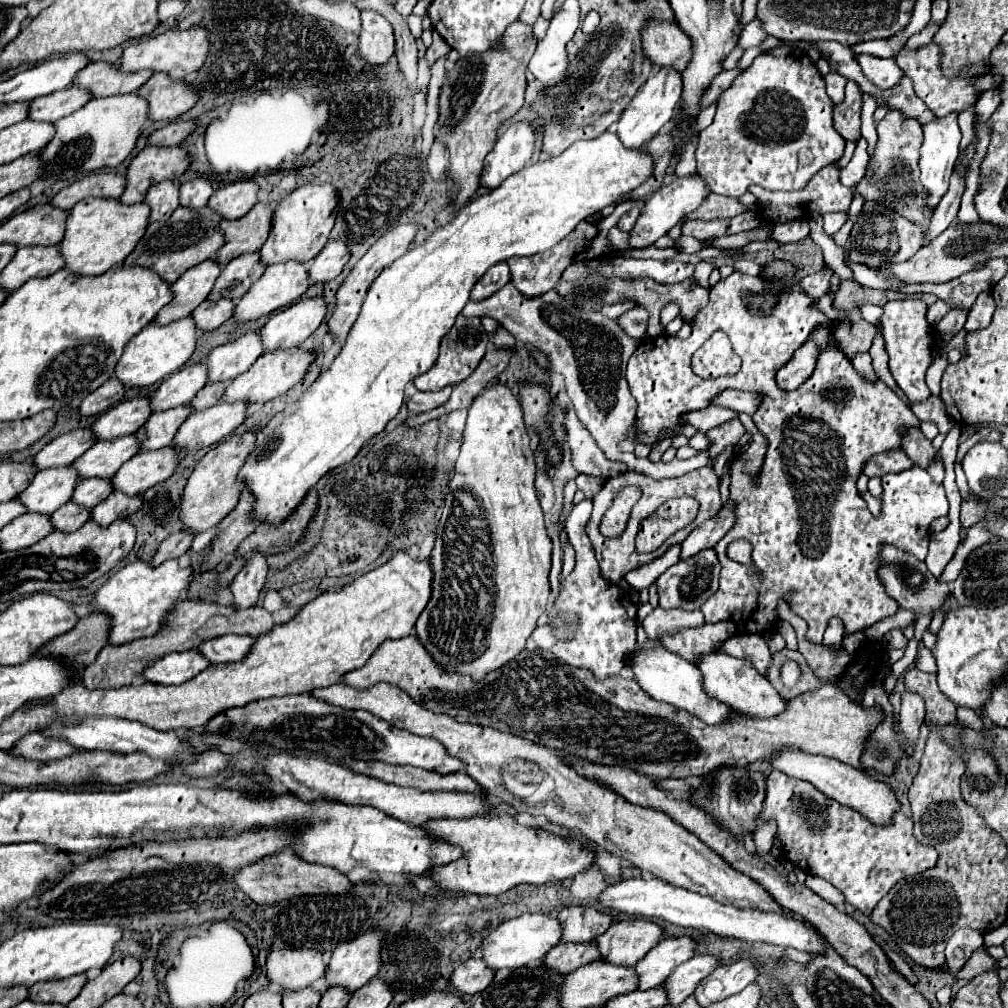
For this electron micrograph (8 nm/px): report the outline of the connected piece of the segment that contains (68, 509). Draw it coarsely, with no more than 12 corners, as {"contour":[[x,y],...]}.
{"contour":[[65,503],[51,513],[55,531],[77,531],[89,513]]}

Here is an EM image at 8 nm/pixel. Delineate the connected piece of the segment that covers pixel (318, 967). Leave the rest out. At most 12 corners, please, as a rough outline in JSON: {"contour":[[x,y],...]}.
{"contour":[[279,949],[267,979],[283,991],[309,987],[325,973],[321,953]]}

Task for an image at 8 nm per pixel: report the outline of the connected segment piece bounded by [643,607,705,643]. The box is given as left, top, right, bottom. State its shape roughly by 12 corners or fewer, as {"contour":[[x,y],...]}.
{"contour":[[653,609],[643,621],[649,641],[703,627],[701,611]]}

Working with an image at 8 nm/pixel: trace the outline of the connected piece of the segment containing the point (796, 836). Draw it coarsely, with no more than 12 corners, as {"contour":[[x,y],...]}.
{"contour":[[767,777],[761,821],[863,915],[937,863],[899,815],[875,827],[811,783]]}

